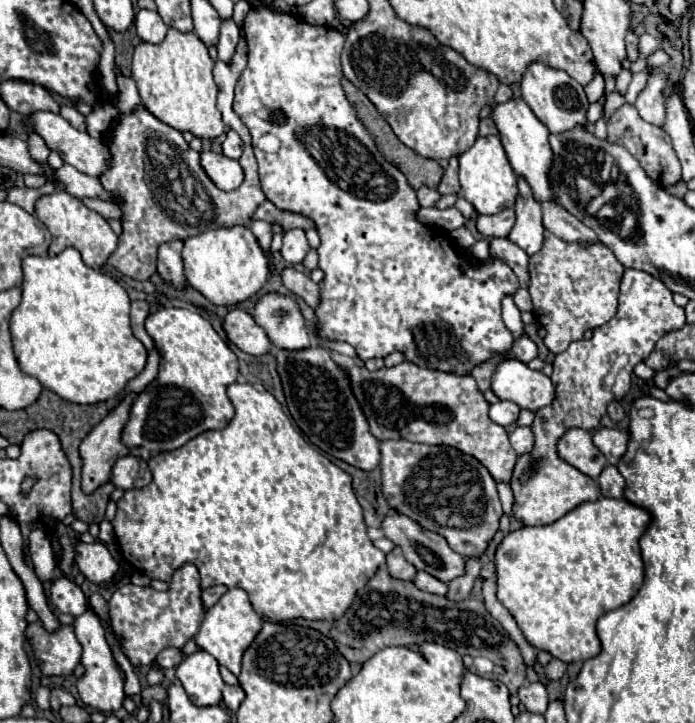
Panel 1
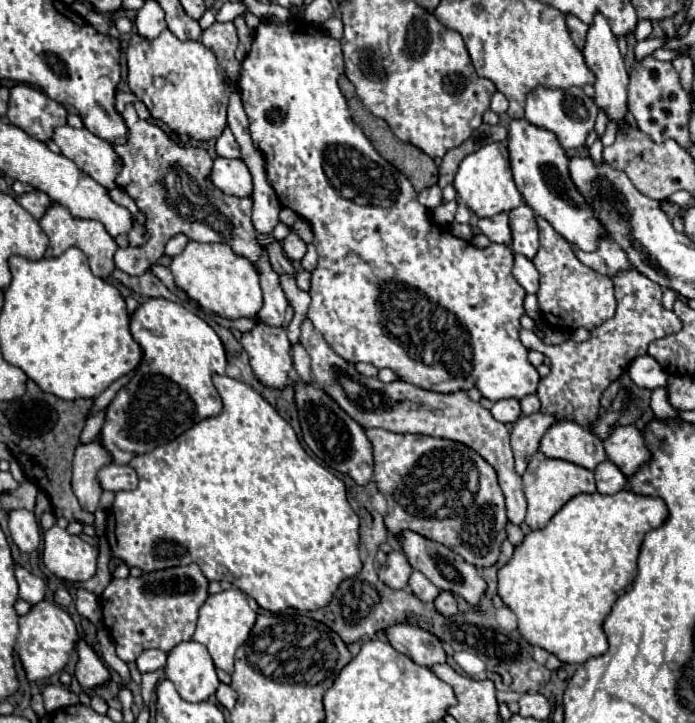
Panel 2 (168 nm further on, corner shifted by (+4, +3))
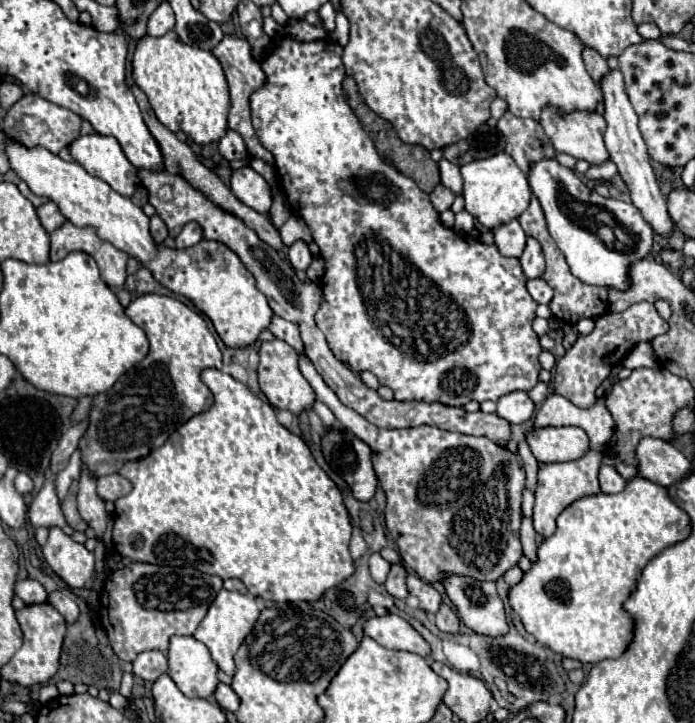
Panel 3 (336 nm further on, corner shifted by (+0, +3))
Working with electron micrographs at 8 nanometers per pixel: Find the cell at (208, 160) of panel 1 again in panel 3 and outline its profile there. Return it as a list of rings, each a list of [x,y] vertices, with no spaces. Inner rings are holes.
[[[251,167],[233,171],[231,191],[237,195],[239,201],[249,205],[257,213],[265,213],[265,215],[269,213],[269,209],[271,209],[269,183],[259,173],[253,173]]]

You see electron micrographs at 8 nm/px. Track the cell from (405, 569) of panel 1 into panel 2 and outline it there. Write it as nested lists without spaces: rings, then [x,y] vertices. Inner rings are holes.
[[[391,551],[387,555],[387,561],[379,569],[379,579],[393,589],[407,589],[407,581],[409,581],[411,571],[413,569],[411,569],[407,557],[399,551]]]

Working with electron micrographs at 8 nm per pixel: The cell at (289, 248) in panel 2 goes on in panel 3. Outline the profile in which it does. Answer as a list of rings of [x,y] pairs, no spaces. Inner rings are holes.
[[[305,241],[293,243],[293,245],[289,247],[289,251],[287,251],[287,259],[291,261],[293,269],[297,269],[297,271],[307,271],[307,267],[309,267],[309,263],[311,263],[311,251],[309,251],[307,243],[305,243]]]

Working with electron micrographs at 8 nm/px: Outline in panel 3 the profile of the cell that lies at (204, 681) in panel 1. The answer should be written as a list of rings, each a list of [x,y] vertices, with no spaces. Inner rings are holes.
[[[173,637],[167,651],[169,675],[187,697],[213,695],[219,679],[209,649],[195,637]]]

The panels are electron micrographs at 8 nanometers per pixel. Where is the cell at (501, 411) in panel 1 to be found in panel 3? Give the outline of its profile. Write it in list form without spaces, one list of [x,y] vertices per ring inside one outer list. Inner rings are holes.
[[[513,391],[497,401],[497,415],[509,423],[525,423],[535,413],[535,403],[527,391]]]

